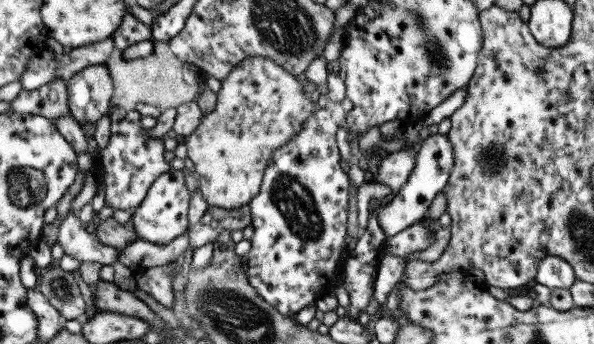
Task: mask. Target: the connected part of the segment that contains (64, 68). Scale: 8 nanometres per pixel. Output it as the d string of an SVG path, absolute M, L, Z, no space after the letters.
M112 35L100 42L71 49L56 58L51 56L50 51L43 50L30 58L19 82L27 92L37 90L52 79L64 79L67 82L88 65L105 63L114 49Z

